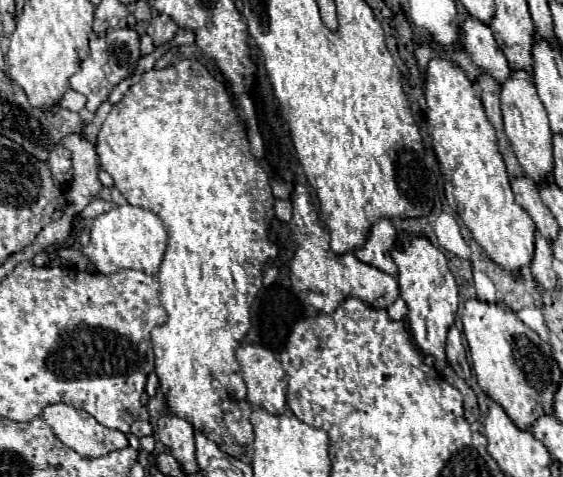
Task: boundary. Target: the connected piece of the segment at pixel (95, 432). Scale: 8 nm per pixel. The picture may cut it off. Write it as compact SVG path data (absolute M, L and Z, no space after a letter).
M55 403L55 405L47 405L45 411L43 411L43 417L45 421L49 423L49 427L53 429L53 433L67 445L71 447L73 451L77 451L81 457L85 459L95 459L95 457L103 457L111 451L117 451L117 449L123 449L129 445L127 441L127 435L121 433L121 431L115 431L115 429L109 429L109 427L103 427L101 423L97 423L87 411L83 409L75 409L73 405L67 405L67 403Z

